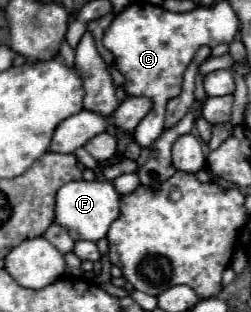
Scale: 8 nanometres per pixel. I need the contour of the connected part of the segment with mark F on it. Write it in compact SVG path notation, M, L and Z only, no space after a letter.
M68 182L64 184L58 194L56 194L56 208L54 208L54 222L58 226L64 226L68 234L72 234L74 242L78 240L90 240L98 242L106 238L106 232L110 224L118 218L120 214L120 194L114 190L112 182Z

